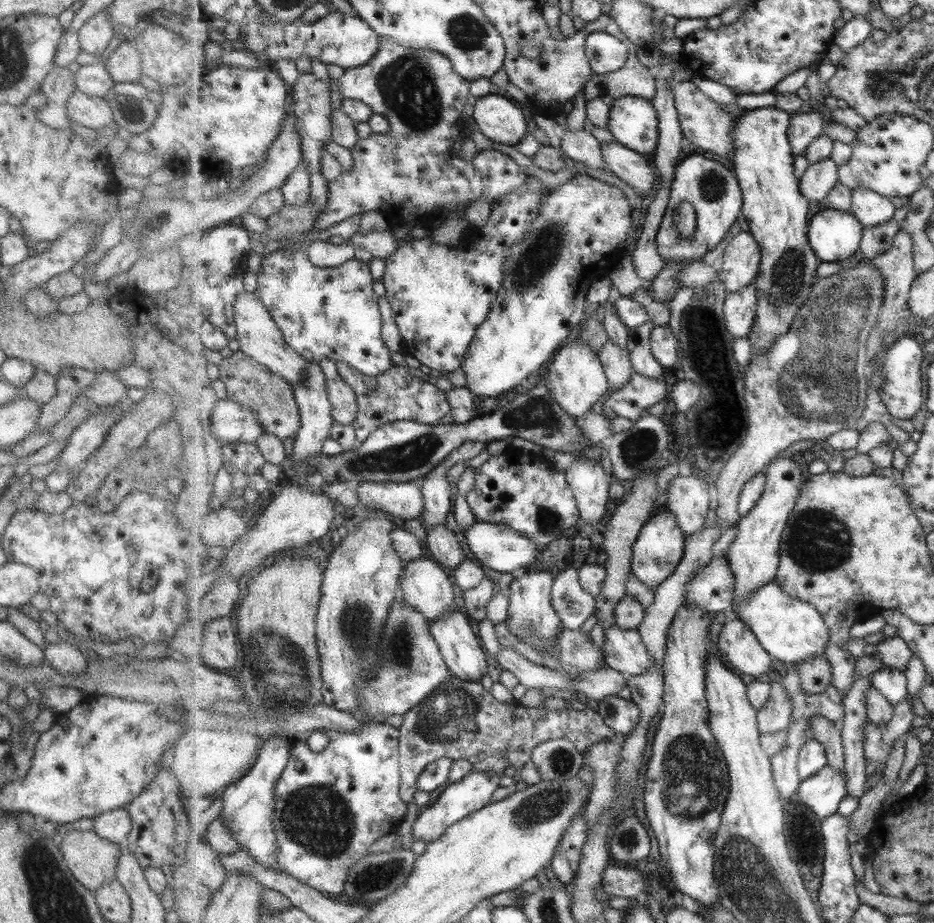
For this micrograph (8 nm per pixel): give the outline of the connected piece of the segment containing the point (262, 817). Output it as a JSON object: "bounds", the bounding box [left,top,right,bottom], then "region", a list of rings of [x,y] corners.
{"bounds":[221,734,295,875],"region":[[[284,734],[267,737],[252,769],[243,778],[231,784],[221,796],[224,800],[222,816],[240,846],[245,847],[263,866],[286,875],[290,874],[279,863],[278,835],[275,834],[274,827],[274,798],[277,782],[291,760],[294,741],[295,739]]]}

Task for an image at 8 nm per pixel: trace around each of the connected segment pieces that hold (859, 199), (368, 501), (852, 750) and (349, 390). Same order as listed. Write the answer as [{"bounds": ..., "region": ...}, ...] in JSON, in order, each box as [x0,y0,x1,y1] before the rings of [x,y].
[{"bounds":[850,187,897,229],"region":[[[857,187],[852,190],[852,207],[850,212],[858,218],[865,229],[893,220],[895,210],[897,208],[889,200],[889,197],[875,192],[875,190],[867,187]]]},{"bounds":[357,481,425,519],"region":[[[363,481],[357,490],[366,508],[383,509],[401,519],[421,519],[425,508],[423,486],[409,482],[377,483]]]},{"bounds":[840,673,872,798],"region":[[[871,673],[860,675],[843,698],[845,717],[840,725],[844,742],[848,795],[860,798],[868,791],[864,728],[869,720],[866,692],[872,684]]]},{"bounds":[326,374,360,424],"region":[[[340,374],[333,380],[326,380],[326,384],[336,422],[353,424],[360,409],[355,390],[343,380]]]}]

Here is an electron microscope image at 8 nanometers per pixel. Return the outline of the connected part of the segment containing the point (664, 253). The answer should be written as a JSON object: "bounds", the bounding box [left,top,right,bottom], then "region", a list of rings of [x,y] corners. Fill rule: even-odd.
{"bounds":[656,154,744,264],"region":[[[691,154],[681,161],[676,168],[672,197],[656,240],[659,254],[667,264],[683,260],[691,263],[702,261],[705,254],[709,254],[711,250],[715,250],[723,242],[727,232],[737,222],[739,214],[742,214],[744,207],[742,186],[734,173],[727,166],[723,166],[715,160],[709,160],[703,155]],[[683,202],[693,204],[698,214],[697,233],[693,239],[683,236],[675,224],[675,209]]]}

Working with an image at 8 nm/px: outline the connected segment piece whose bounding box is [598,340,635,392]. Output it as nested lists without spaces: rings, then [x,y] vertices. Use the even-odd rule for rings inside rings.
[[[610,340],[598,353],[605,367],[607,379],[611,380],[611,391],[623,389],[635,372],[627,348],[620,348]]]

